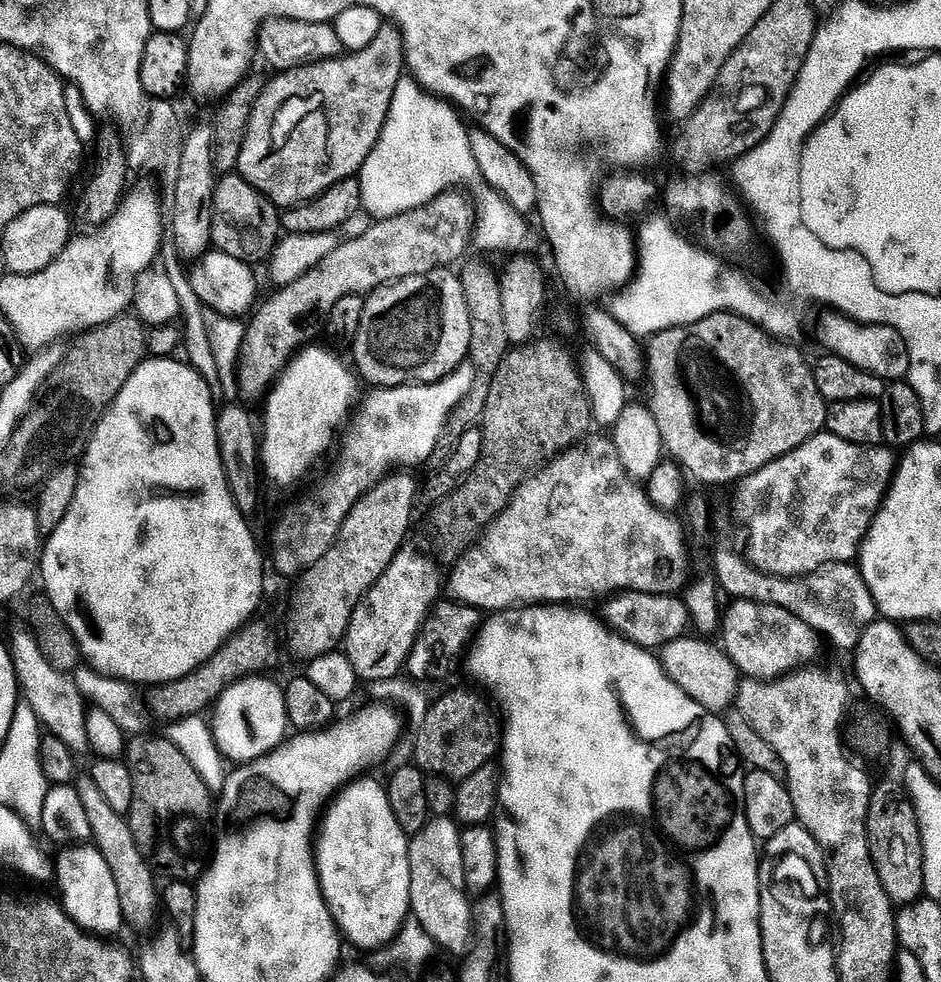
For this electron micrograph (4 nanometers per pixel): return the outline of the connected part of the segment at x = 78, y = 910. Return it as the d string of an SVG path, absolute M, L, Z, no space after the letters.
M74 846L54 860L54 878L60 882L60 896L62 907L68 913L68 917L89 934L95 934L100 938L108 938L111 932L116 932L126 924L124 911L118 902L118 885L114 882L114 874L110 866L106 866L106 858L94 846Z

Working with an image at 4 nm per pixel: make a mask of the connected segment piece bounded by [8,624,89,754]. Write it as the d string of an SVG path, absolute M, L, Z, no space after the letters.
M16 626L10 632L8 638L9 652L12 665L15 666L16 683L23 699L34 710L34 714L40 719L41 725L51 735L57 736L66 744L73 754L87 753L88 735L86 734L86 718L88 708L84 704L84 696L80 693L81 685L69 673L54 670L45 660L37 640L33 638L31 631L25 626Z

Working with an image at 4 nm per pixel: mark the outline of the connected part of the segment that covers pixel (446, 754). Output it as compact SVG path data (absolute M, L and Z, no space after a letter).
M472 688L448 692L427 709L416 736L414 764L424 774L441 776L453 782L470 778L474 770L493 763L502 748L502 720Z

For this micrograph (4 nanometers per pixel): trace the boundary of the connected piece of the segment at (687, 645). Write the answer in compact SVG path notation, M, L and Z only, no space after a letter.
M691 635L670 642L659 649L658 659L667 676L673 680L698 706L708 712L724 714L736 703L736 689L742 679L742 673L724 652L723 647L707 644L704 640L691 640Z

